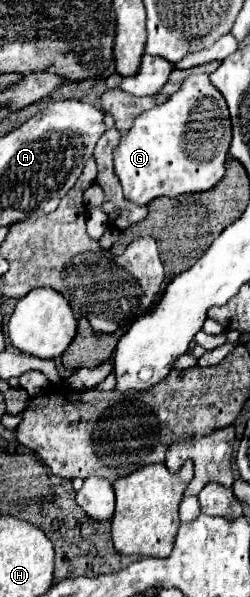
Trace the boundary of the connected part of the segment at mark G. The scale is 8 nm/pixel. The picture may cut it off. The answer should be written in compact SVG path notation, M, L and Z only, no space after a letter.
M189 74L183 86L163 104L153 106L135 118L133 128L121 136L119 148L113 152L115 174L121 180L125 198L135 204L149 204L159 196L175 198L185 192L211 190L225 176L225 162L229 160L231 146L231 120L225 98L209 82L209 74Z

